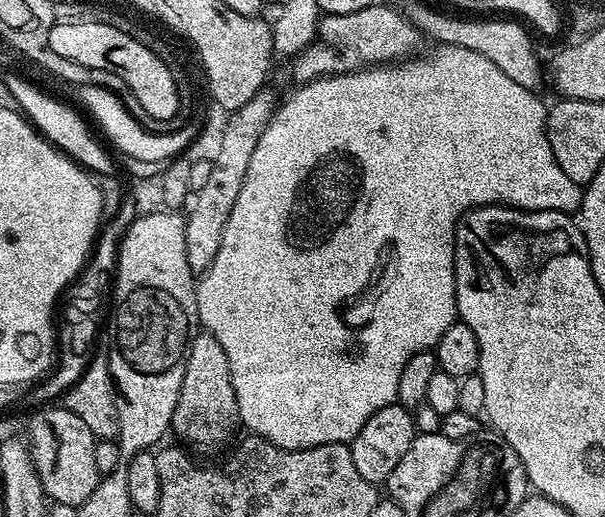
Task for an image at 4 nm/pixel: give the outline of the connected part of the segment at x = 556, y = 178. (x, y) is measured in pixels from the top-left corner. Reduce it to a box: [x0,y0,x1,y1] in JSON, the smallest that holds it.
[195,45,582,449]

